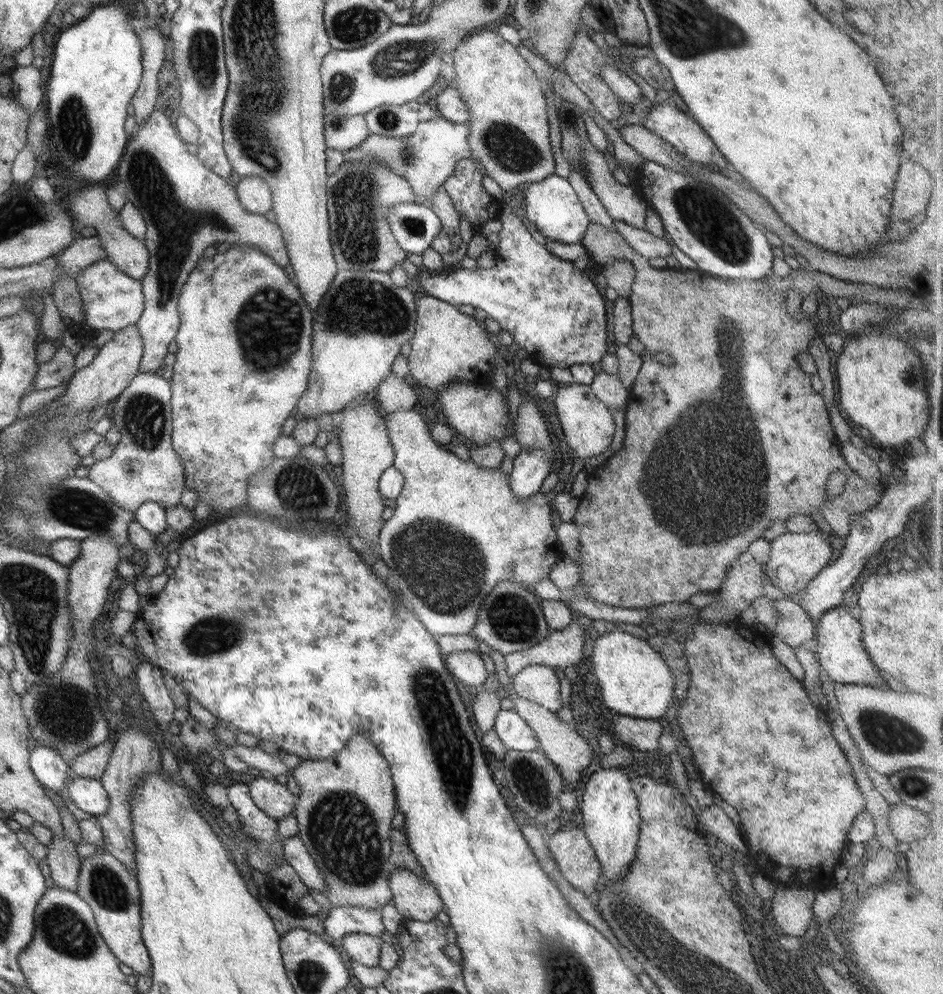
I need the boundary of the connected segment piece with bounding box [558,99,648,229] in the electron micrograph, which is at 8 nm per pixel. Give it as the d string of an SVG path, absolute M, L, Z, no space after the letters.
M562 99L562 103L558 105L564 158L568 160L570 166L573 168L578 167L587 176L586 180L592 185L594 192L598 195L604 208L606 208L608 214L613 219L624 221L626 224L639 229L646 229L646 206L648 206L648 204L645 198L637 185L627 186L616 181L614 175L608 169L606 156L590 143L582 113L583 110L581 108L578 108L578 106L566 100Z

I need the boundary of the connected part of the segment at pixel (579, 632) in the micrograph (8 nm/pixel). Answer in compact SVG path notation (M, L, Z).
M576 618L562 630L553 630L550 636L528 650L505 654L508 676L512 679L521 668L530 665L544 665L548 668L576 668L584 656L584 628Z

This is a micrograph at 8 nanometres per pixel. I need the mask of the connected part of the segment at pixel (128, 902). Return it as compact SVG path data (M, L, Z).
M98 851L81 864L76 893L90 906L99 933L119 962L132 968L135 976L150 976L151 956L142 936L141 890L136 877L113 855Z

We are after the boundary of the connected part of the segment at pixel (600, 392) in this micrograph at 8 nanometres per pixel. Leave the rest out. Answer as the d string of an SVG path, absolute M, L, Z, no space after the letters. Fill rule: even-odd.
M602 372L594 376L590 386L594 395L606 407L611 410L617 408L617 410L624 410L626 412L631 394L616 375Z

